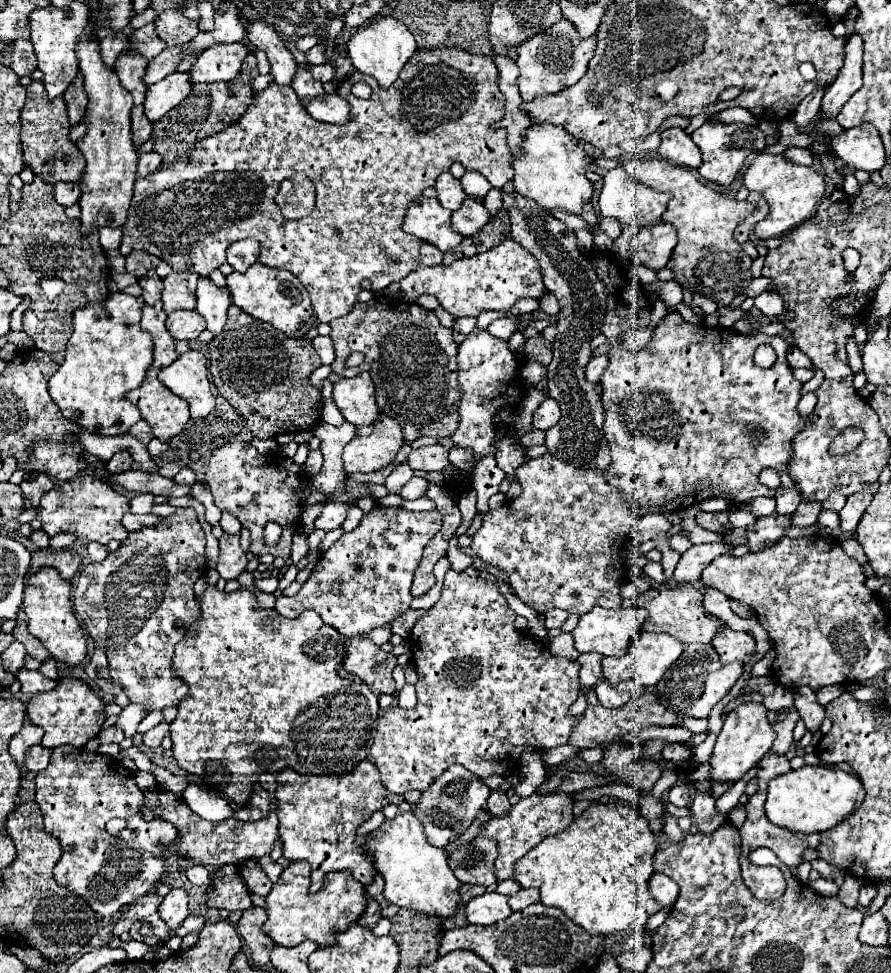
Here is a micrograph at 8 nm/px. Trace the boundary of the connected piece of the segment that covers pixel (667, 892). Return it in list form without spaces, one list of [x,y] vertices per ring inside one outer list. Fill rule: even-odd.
[[[654,874],[648,882],[650,894],[664,906],[664,908],[672,908],[672,904],[676,902],[678,896],[678,884],[674,880],[670,880],[664,874]]]

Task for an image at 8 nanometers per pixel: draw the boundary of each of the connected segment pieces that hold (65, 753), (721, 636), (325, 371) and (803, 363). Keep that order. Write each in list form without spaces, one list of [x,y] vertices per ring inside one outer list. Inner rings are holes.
[[[58,746],[52,750],[48,768],[36,774],[36,804],[42,810],[46,832],[58,838],[64,848],[62,858],[54,868],[56,882],[84,898],[88,906],[92,906],[94,912],[104,918],[114,916],[122,906],[132,904],[158,884],[166,868],[168,850],[178,840],[178,830],[174,824],[166,822],[164,818],[154,818],[152,822],[142,818],[144,792],[136,786],[134,774],[128,768],[124,768],[122,762],[114,758],[108,760],[106,756],[88,752],[86,748]],[[110,818],[126,820],[126,830],[118,838],[112,838],[104,828]]]
[[[724,622],[720,626],[720,632],[716,632],[716,640],[712,640],[720,662],[722,664],[730,664],[734,660],[738,662],[748,662],[750,656],[754,654],[754,638],[746,632],[734,632],[730,630]]]
[[[321,365],[310,376],[309,383],[322,389],[322,382],[332,372],[330,365]]]
[[[796,347],[796,357],[787,357],[788,363],[792,367],[805,367],[814,370],[811,360],[799,348]]]

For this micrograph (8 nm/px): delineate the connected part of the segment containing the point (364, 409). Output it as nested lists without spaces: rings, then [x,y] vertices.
[[[362,372],[354,378],[340,378],[338,382],[334,382],[332,398],[342,416],[354,426],[372,424],[380,414],[376,406],[374,384],[368,372]]]

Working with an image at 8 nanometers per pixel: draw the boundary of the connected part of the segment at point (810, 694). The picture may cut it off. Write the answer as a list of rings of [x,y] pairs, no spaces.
[[[800,688],[794,690],[794,706],[800,714],[800,718],[806,724],[806,730],[812,732],[814,742],[820,740],[820,726],[824,720],[824,706],[816,702],[816,694],[812,688]]]

